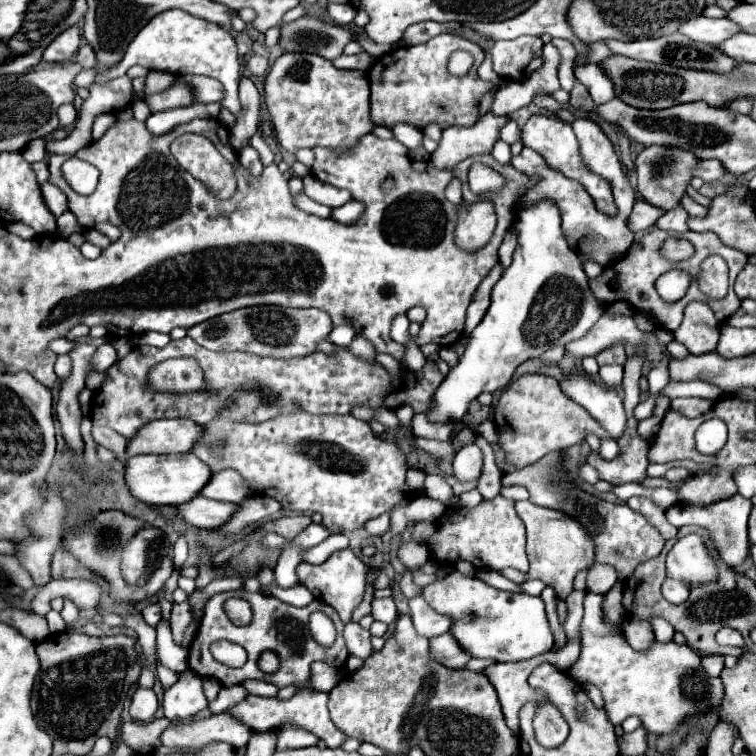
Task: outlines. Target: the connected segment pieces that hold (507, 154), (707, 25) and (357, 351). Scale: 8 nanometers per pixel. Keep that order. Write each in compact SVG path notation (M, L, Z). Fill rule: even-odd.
M501 140L494 144L491 154L501 164L509 164L511 162L512 153L510 146L501 142Z
M697 16L695 20L685 20L679 26L679 34L687 36L689 40L695 42L703 42L703 44L719 44L723 40L727 40L729 36L737 34L739 26L733 24L727 18L721 20L713 20L713 18L705 18L705 16Z
M353 338L353 344L349 348L349 352L357 358L363 358L367 362L375 362L375 348L365 340L365 338Z

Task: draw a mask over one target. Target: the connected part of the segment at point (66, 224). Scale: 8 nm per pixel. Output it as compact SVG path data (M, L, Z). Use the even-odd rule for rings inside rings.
M65 212L63 216L59 216L59 232L65 238L69 234L73 234L73 232L79 232L79 224L77 224L77 220L75 220L75 216L71 212Z

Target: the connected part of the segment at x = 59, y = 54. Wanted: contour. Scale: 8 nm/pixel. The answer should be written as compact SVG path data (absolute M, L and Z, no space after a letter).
M79 26L67 28L63 34L59 34L43 52L43 60L47 62L67 62L75 56L77 48L81 44L81 30Z

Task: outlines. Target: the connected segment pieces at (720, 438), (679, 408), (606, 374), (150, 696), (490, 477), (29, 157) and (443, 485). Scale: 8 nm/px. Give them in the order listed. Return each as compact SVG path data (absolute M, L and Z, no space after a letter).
M711 418L695 432L695 446L703 454L715 454L727 442L727 426L719 418Z
M673 398L671 408L675 408L675 412L679 412L687 418L699 418L701 414L711 410L711 400L705 400L705 398Z
M601 366L599 378L605 386L617 386L623 380L623 366Z
M137 688L133 698L131 698L131 706L129 706L129 714L135 722L149 722L157 710L157 696L153 692L153 688Z
M477 436L475 444L483 450L483 458L485 458L485 460L483 460L485 466L483 466L483 474L481 474L481 478L479 478L477 490L483 494L485 500L491 500L491 498L495 498L495 496L499 494L499 490L501 490L501 476L503 476L503 472L501 472L501 470L497 468L497 464L495 464L495 456L493 456L491 446L485 444L481 436Z
M43 138L31 140L31 144L23 150L23 158L25 158L29 164L45 160L45 158L47 158L47 154L45 154L45 142L43 142Z
M431 474L431 476L425 478L425 494L429 498L433 498L433 500L439 500L445 506L449 506L451 498L455 496L453 490L451 490L451 486L441 476L435 476L435 474Z

